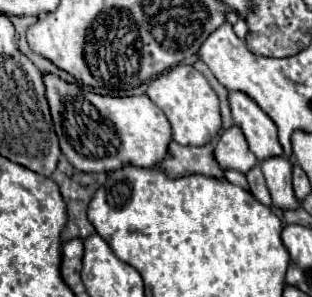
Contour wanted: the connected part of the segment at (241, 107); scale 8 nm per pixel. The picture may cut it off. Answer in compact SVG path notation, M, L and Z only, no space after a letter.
M230 91L228 103L236 125L242 129L250 151L260 159L268 159L274 155L282 155L282 147L278 143L278 131L274 121L258 107L258 103L242 91Z

